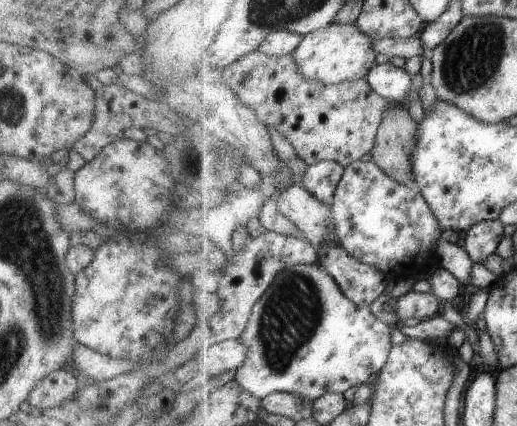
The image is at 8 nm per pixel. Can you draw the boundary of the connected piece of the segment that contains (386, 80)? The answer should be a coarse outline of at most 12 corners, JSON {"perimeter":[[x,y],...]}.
{"perimeter":[[390,61],[366,78],[385,98],[411,96],[413,75]]}

